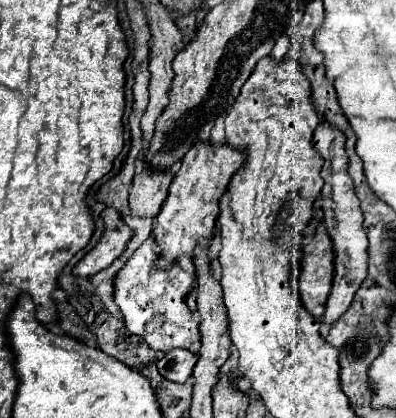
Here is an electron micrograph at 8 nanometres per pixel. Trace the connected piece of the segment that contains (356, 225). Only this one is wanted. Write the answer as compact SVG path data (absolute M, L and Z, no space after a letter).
M322 120L318 124L318 128L314 130L312 144L324 156L324 166L322 166L322 178L324 178L322 210L326 216L324 226L334 242L334 252L336 252L336 274L334 274L332 292L330 292L330 298L326 304L324 320L322 320L324 328L330 328L348 310L348 306L350 306L358 286L366 278L366 270L368 270L368 252L366 252L368 240L366 240L366 232L362 228L362 210L360 210L360 202L354 192L354 182L348 176L348 156L344 150L344 142L346 142L346 136L342 134L342 130L332 126L328 120Z

